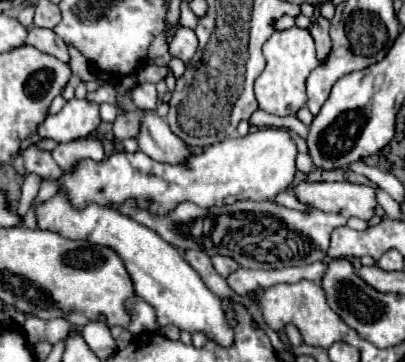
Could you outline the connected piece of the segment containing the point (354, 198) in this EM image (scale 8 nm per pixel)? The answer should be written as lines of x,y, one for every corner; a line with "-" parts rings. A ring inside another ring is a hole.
300,182
294,186
294,194
306,206
314,206
322,212
336,212
344,218
356,216
370,220
376,206
374,188
352,182

